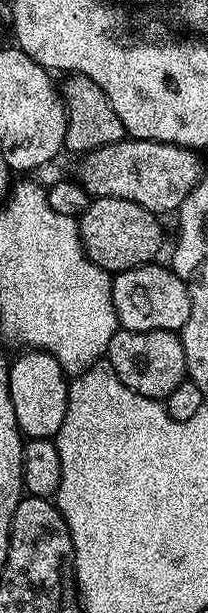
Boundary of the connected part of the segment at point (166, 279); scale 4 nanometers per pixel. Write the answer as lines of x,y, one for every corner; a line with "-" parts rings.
161,262
144,264
126,272
119,272
113,276
113,305
117,322
121,328
127,330
163,330
164,332
180,333
181,327
187,322
191,314
191,294
186,281
173,273
168,266

